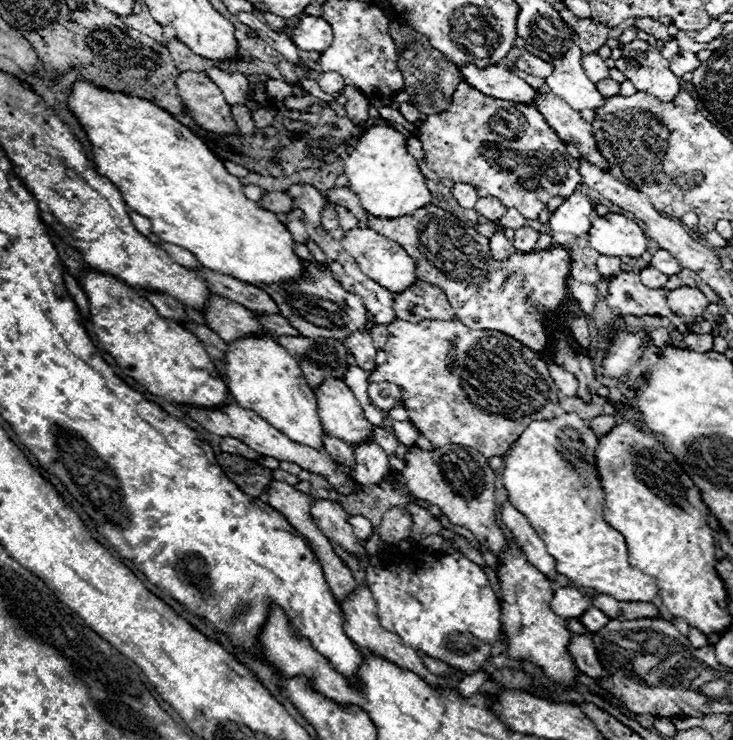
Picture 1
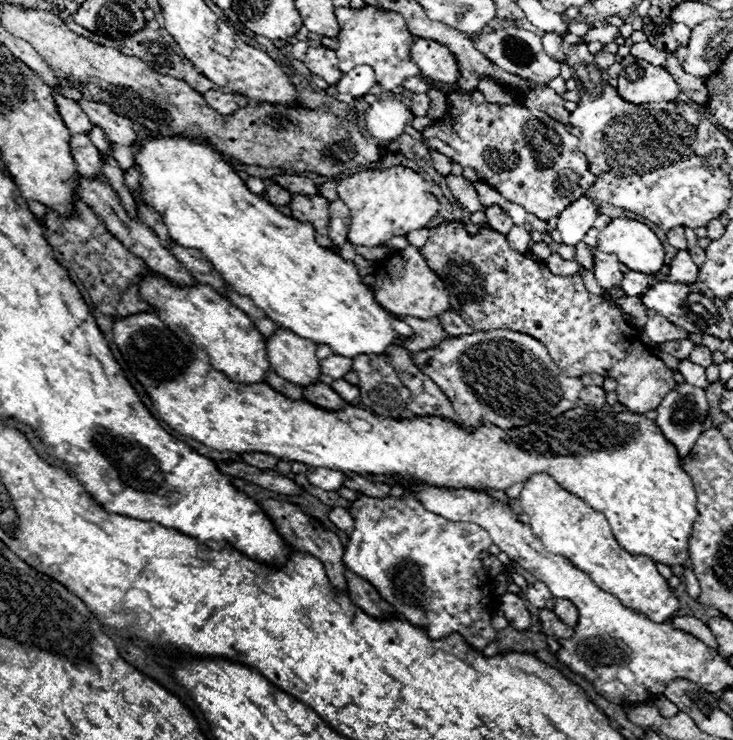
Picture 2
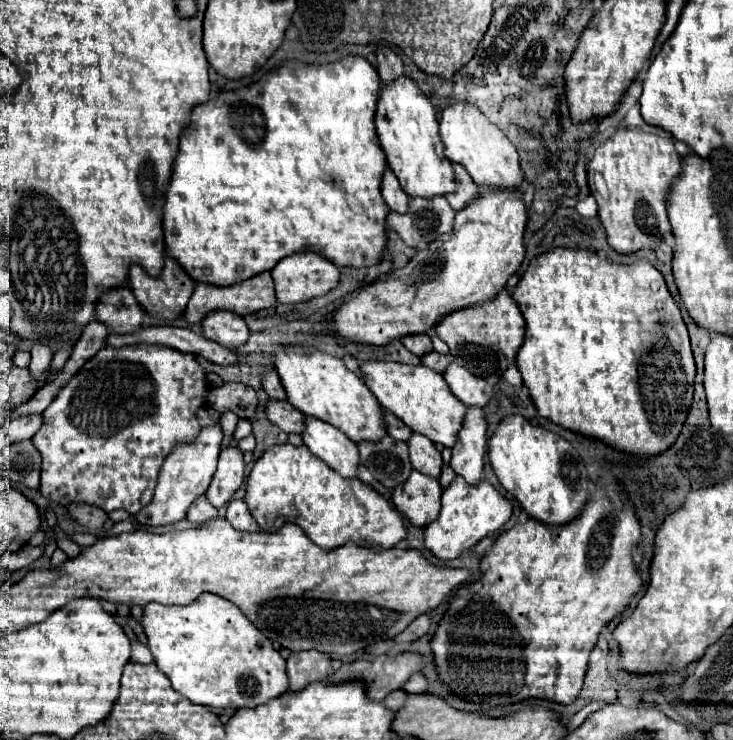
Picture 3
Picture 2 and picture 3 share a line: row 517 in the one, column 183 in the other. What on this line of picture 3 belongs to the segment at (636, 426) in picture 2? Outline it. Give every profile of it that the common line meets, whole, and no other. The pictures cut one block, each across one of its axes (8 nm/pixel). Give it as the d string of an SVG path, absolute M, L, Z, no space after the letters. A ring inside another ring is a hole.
M204 592L196 602L188 606L162 606L150 602L142 612L142 628L148 638L148 648L160 672L168 676L172 688L190 698L194 704L212 708L240 708L240 706L260 706L284 694L288 690L286 660L278 654L272 642L252 626L252 622L228 600L218 594Z

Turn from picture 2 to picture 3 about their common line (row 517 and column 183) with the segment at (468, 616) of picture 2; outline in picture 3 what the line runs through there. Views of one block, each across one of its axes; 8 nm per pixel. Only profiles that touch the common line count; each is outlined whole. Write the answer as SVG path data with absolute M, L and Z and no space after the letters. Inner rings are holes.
M168 346L102 348L42 412L44 422L32 438L32 444L42 454L42 496L62 506L86 502L104 512L122 508L132 516L138 514L152 500L158 472L168 452L178 442L190 442L196 436L200 428L196 422L196 410L206 404L208 392L210 384L192 354Z

